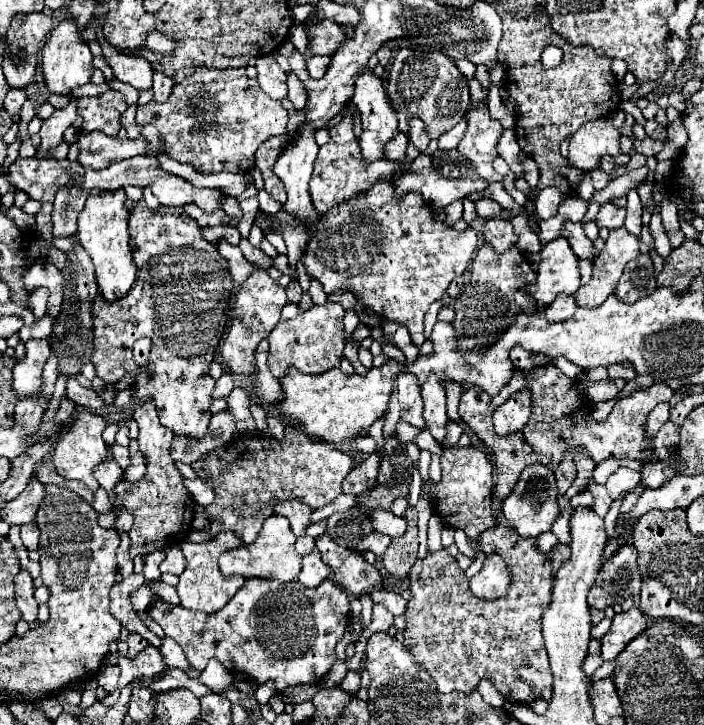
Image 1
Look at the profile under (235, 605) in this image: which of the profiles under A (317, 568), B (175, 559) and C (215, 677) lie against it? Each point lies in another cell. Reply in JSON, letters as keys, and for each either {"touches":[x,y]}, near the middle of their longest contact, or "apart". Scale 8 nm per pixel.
{"A":{"touches":[309,586]},"B":"apart","C":{"touches":[220,662]}}

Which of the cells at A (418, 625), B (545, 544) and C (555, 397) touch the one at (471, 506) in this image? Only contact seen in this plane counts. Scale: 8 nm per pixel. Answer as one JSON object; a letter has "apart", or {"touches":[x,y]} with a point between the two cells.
{"A":{"touches":[484,531]},"B":"apart","C":{"touches":[493,496]}}

